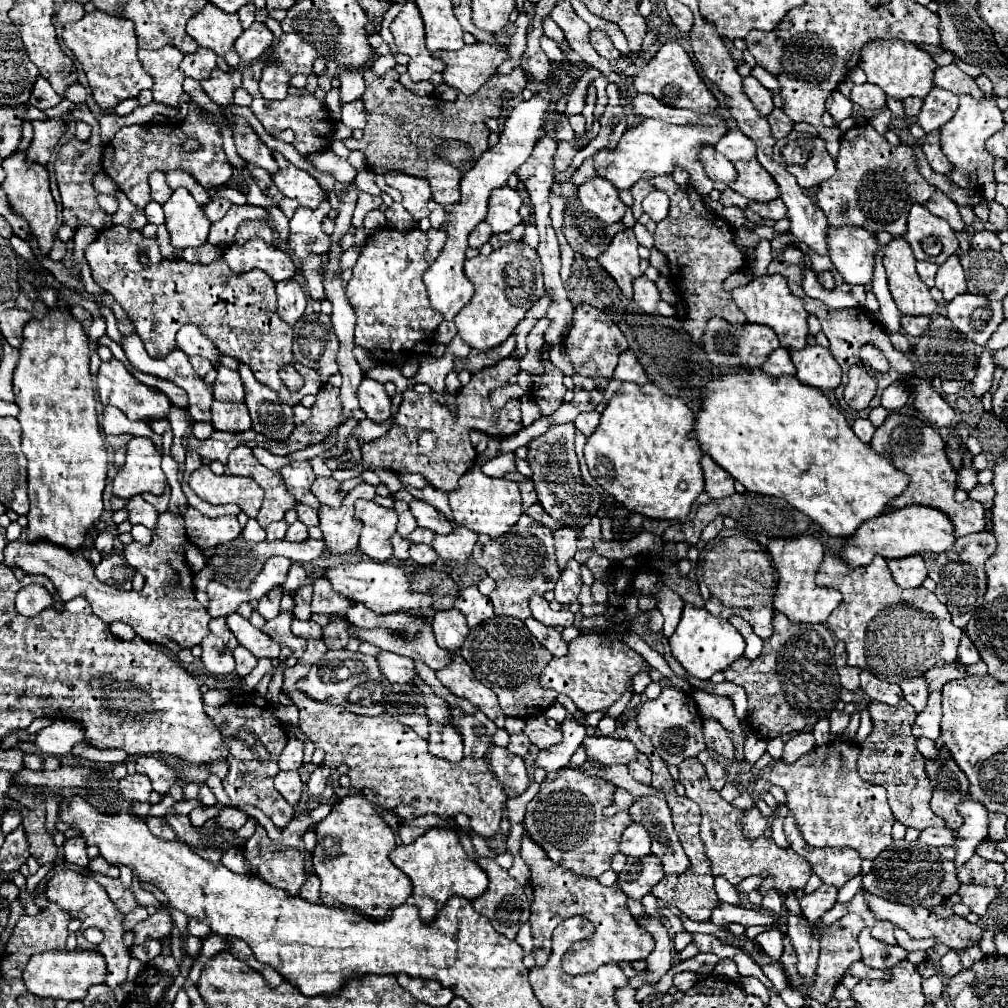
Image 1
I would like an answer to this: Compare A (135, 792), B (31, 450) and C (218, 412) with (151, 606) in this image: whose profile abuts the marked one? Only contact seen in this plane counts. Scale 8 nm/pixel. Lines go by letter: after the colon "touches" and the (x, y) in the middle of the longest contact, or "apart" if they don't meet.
A: apart
B: touches (55, 544)
C: apart

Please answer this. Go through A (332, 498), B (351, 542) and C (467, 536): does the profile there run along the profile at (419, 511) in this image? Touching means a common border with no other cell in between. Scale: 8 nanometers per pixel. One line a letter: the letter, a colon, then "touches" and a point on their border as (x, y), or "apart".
A: apart
B: apart
C: touches (448, 532)

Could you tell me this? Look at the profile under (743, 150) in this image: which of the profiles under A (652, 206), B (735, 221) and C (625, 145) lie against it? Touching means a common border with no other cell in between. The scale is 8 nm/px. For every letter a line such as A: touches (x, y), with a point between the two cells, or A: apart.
A: apart
B: apart
C: touches (722, 136)

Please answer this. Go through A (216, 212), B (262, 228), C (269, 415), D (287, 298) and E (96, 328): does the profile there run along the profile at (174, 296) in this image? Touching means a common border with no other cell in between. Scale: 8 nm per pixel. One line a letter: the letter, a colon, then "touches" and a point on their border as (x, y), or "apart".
A: apart
B: apart
C: touches (265, 384)
D: touches (276, 307)
E: apart

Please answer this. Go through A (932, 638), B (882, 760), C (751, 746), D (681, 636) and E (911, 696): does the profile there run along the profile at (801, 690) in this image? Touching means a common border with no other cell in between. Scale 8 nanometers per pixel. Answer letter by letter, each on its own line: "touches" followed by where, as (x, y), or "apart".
A: touches (830, 631)
B: apart
C: touches (759, 736)
D: touches (732, 663)
E: apart

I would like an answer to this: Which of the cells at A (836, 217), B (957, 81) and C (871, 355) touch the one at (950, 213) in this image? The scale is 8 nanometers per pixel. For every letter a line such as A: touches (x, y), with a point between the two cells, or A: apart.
A: touches (930, 196)
B: apart
C: apart

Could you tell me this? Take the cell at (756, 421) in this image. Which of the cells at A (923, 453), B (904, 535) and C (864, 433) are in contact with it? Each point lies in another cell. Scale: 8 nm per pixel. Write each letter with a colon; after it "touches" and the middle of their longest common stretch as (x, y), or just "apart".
A: touches (894, 467)
B: touches (868, 520)
C: touches (856, 434)

